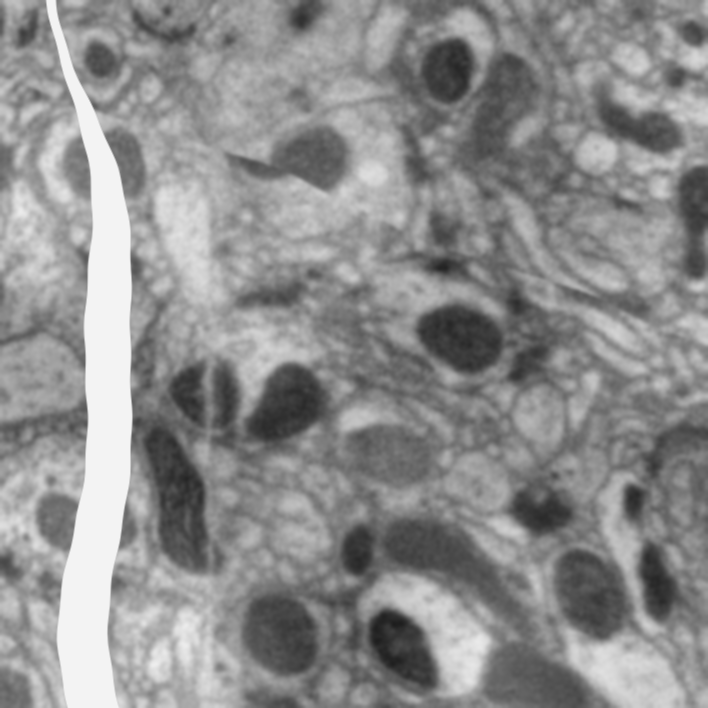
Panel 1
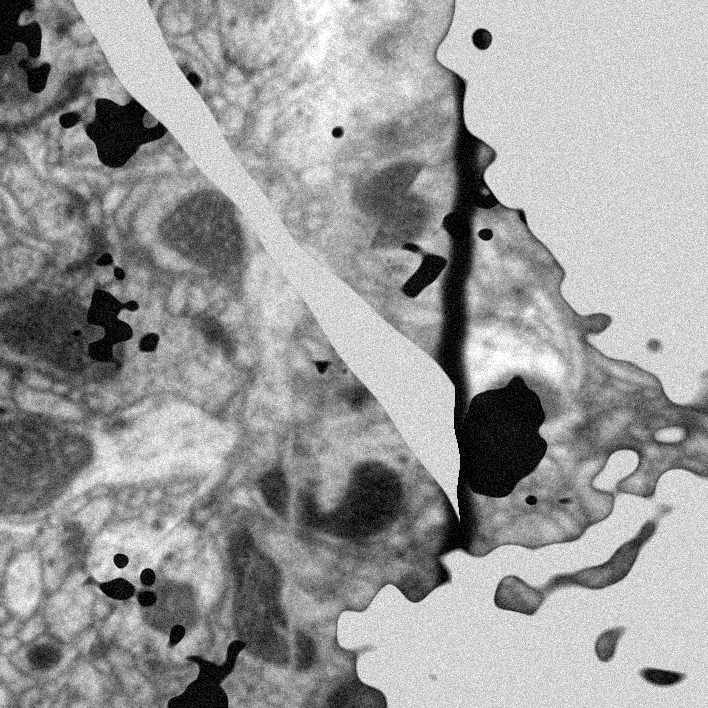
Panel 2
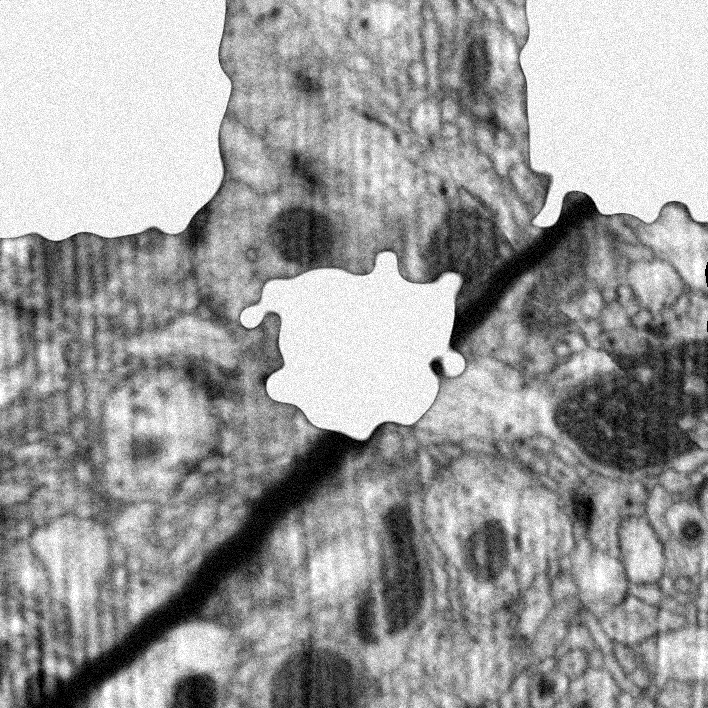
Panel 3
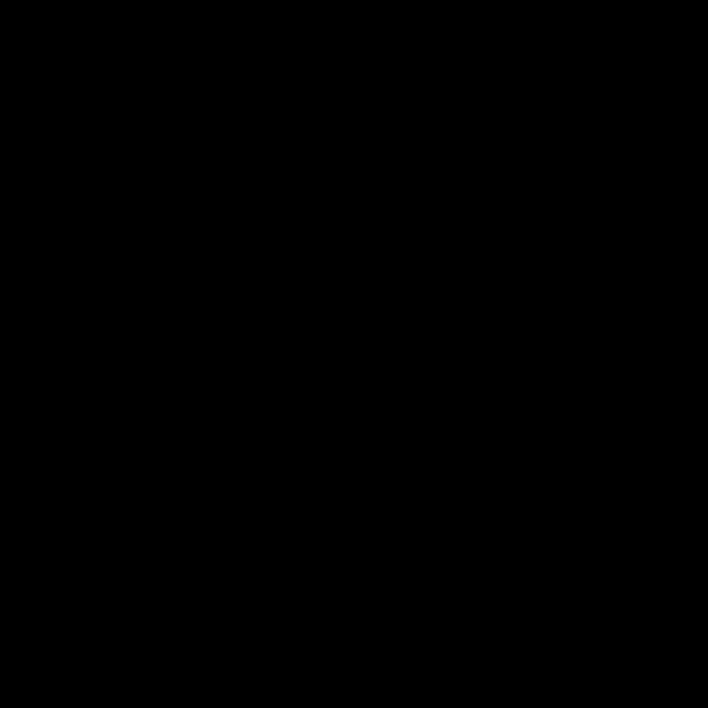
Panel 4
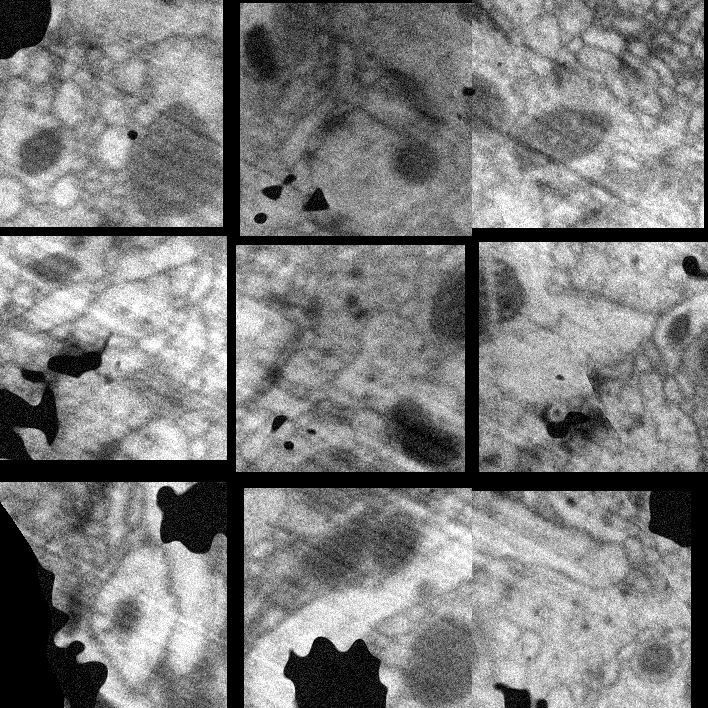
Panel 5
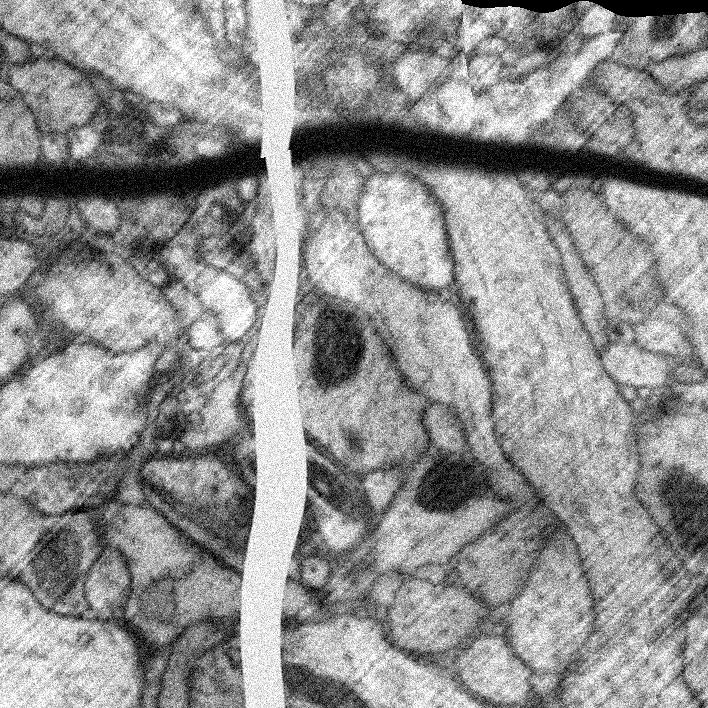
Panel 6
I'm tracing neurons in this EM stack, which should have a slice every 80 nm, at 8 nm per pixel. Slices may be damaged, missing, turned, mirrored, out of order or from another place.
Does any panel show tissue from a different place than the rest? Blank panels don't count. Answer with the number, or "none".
6

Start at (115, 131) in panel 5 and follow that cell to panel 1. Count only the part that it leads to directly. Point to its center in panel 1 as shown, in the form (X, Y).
(597, 157)

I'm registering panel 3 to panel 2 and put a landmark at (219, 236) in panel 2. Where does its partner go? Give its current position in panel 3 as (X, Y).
(450, 253)

